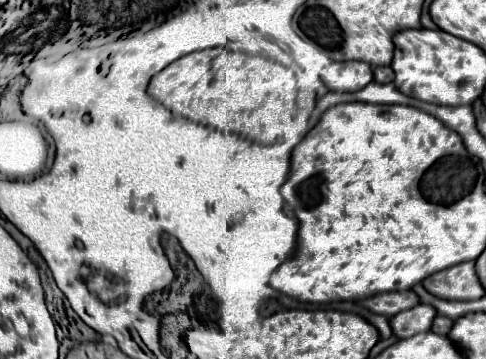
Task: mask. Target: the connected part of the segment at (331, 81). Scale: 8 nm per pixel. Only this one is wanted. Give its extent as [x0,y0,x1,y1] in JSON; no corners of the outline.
[320,62,372,92]

